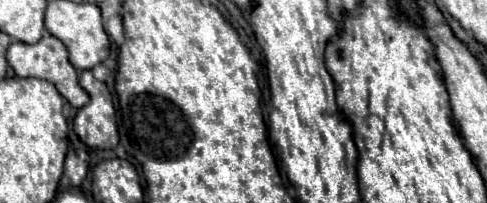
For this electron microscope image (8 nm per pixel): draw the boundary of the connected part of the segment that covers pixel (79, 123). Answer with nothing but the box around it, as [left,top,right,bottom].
[73,70,119,150]

